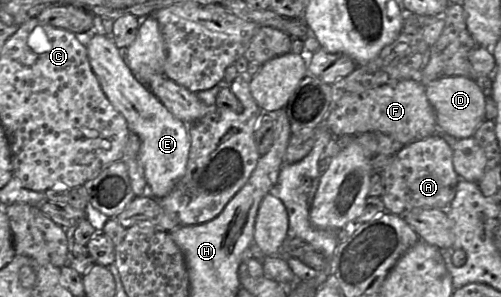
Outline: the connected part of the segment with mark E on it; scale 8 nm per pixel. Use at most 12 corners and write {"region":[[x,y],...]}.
{"region":[[103,32],[85,38],[105,96],[140,138],[151,196],[186,171],[188,125],[136,79]]}

